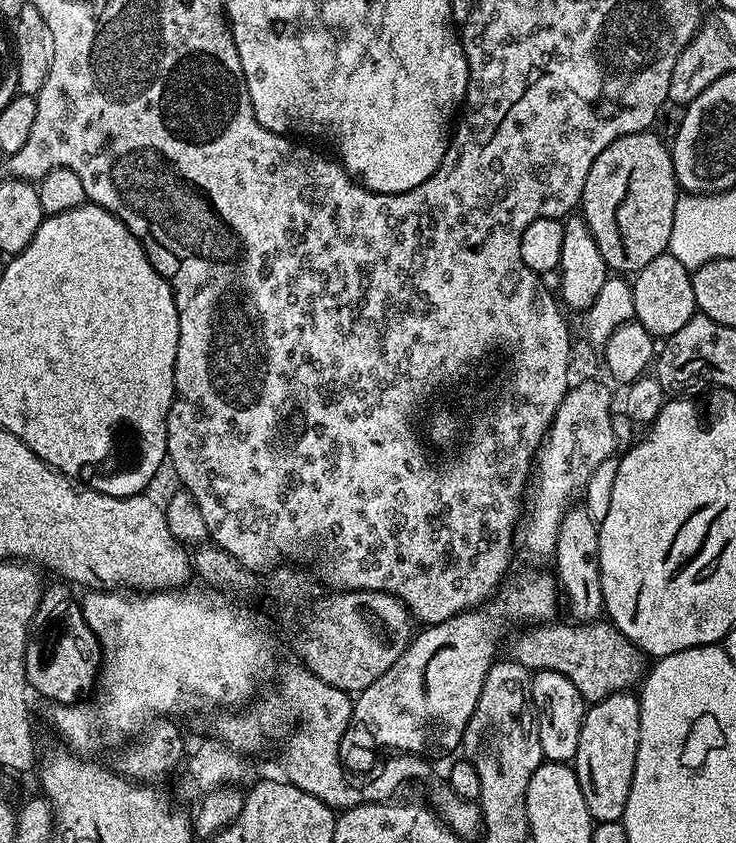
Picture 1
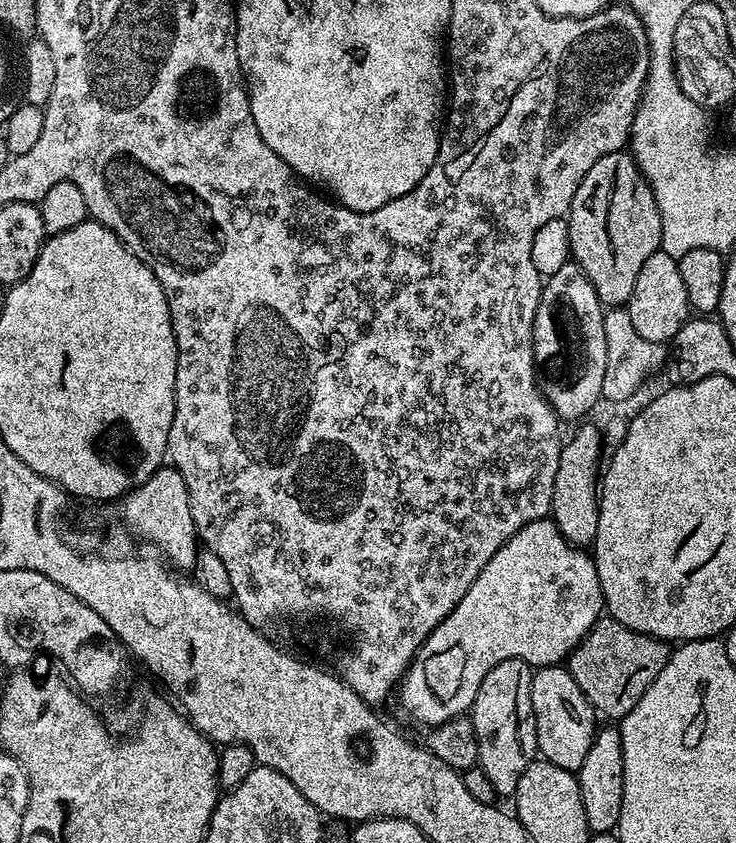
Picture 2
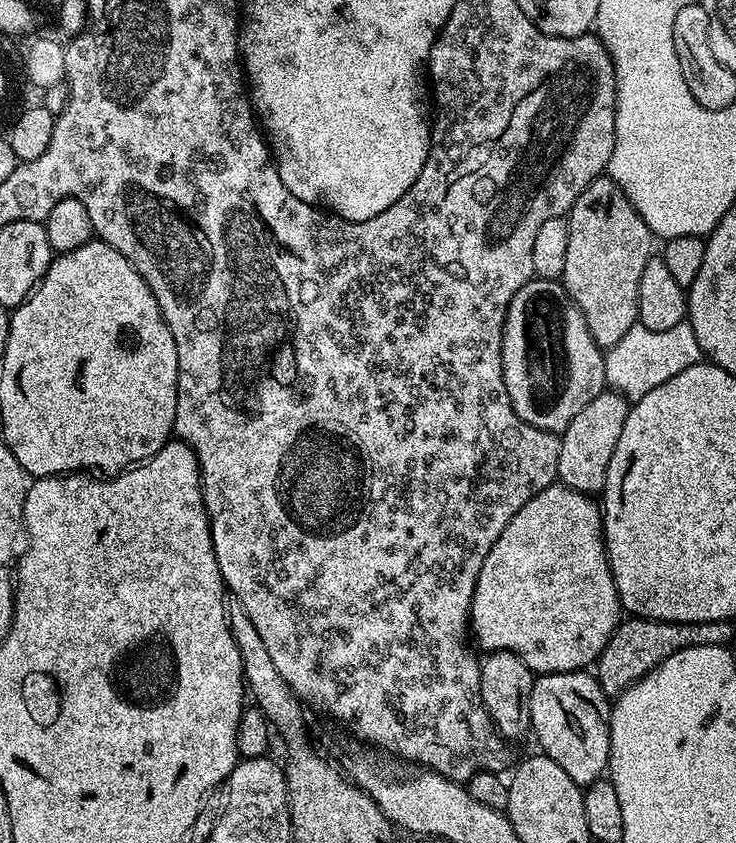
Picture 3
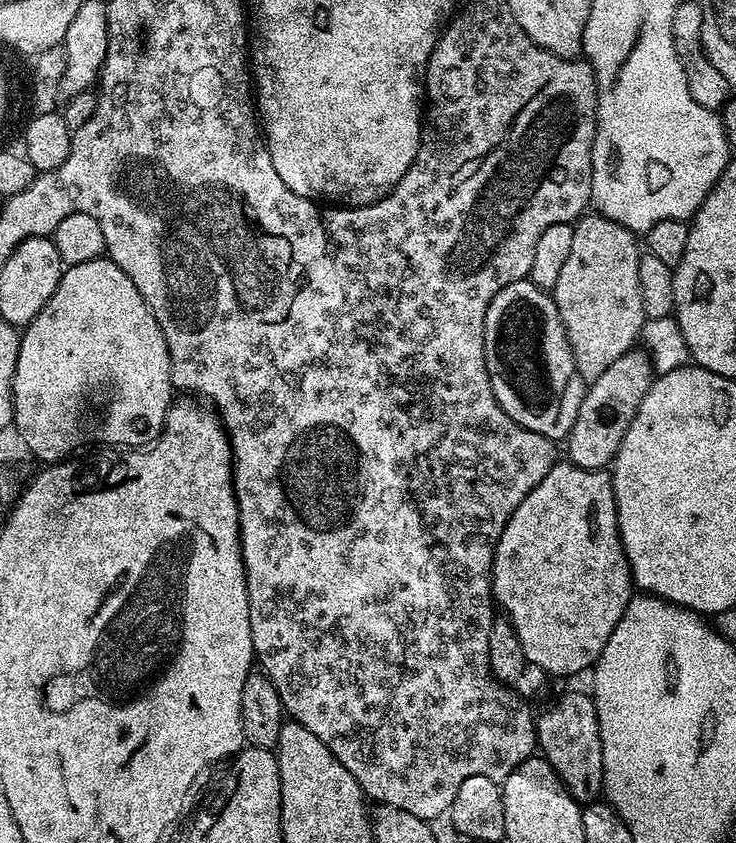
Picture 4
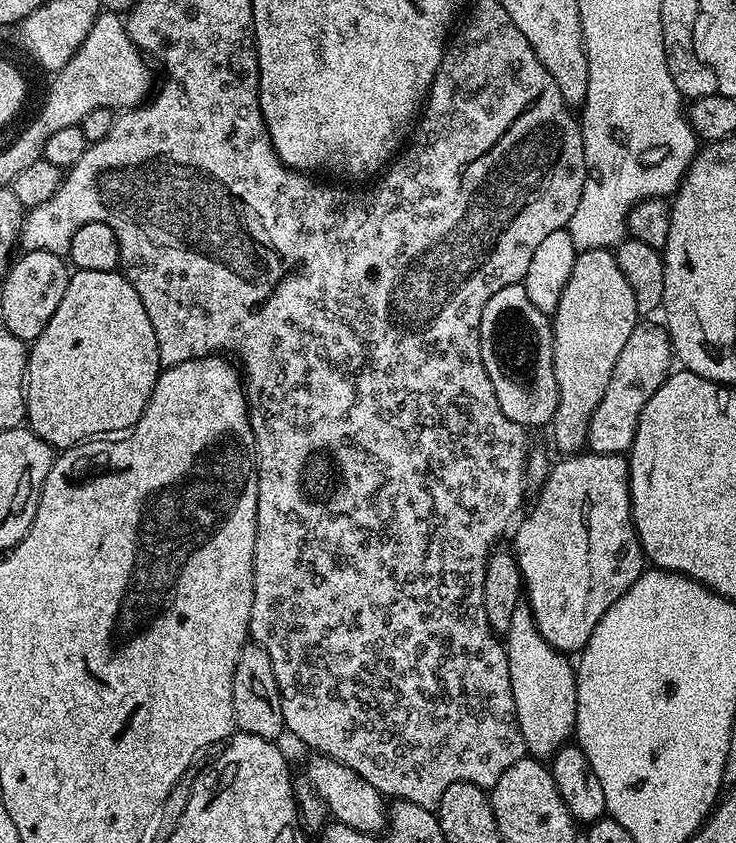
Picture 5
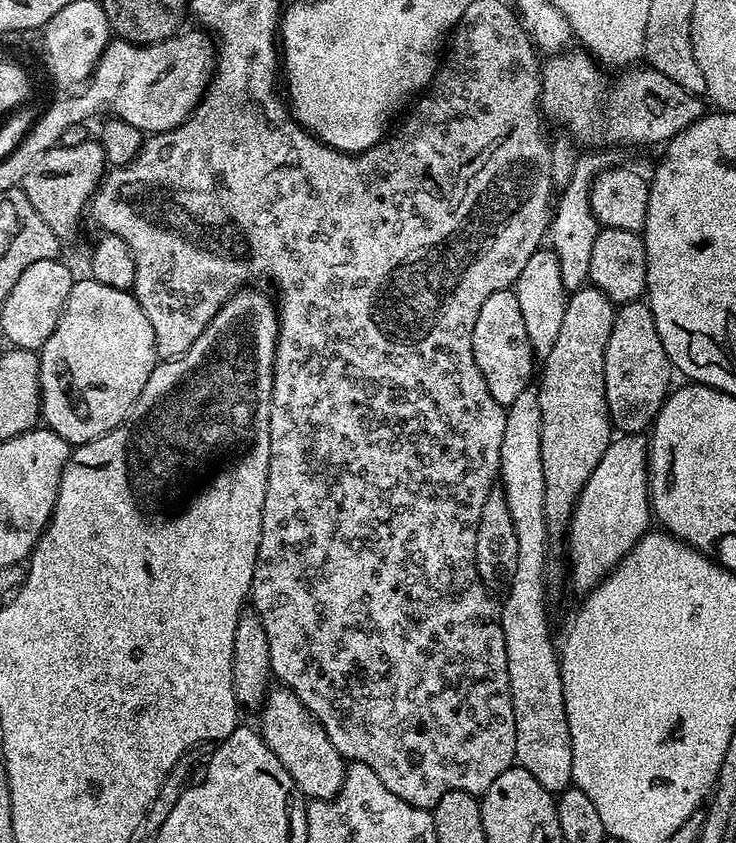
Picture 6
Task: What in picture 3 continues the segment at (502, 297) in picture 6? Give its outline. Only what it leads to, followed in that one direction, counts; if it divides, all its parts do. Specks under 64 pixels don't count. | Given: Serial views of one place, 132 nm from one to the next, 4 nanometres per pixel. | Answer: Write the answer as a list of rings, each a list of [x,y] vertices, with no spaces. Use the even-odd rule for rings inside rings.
[[[533,278],[526,286],[512,296],[504,313],[504,333],[502,334],[502,378],[504,395],[512,403],[512,411],[517,418],[539,431],[559,434],[574,422],[575,416],[600,392],[605,391],[605,353],[594,342],[586,326],[582,310],[569,300],[568,292],[560,280]]]

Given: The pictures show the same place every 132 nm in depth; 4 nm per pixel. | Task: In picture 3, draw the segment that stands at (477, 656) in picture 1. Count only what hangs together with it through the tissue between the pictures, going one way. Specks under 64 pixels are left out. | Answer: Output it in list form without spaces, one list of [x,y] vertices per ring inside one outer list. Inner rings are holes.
[[[553,482],[549,488],[543,488],[538,494],[529,496],[520,509],[512,513],[510,522],[502,530],[502,534],[496,536],[496,541],[489,547],[486,558],[480,561],[480,573],[478,582],[474,586],[472,594],[472,614],[470,617],[470,632],[476,635],[478,643],[484,647],[485,653],[489,652],[513,652],[530,666],[534,674],[547,674],[549,672],[579,672],[595,665],[599,660],[606,642],[612,637],[616,625],[621,623],[622,609],[620,599],[614,586],[614,578],[608,561],[608,551],[604,545],[604,513],[601,505],[596,504],[587,492],[579,492],[573,488],[567,488],[565,484]]]

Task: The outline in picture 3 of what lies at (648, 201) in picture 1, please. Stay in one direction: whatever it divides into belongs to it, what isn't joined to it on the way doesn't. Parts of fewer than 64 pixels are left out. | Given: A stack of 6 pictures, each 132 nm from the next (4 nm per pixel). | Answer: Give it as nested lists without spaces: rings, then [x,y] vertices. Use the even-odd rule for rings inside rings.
[[[607,174],[592,180],[590,186],[582,190],[578,202],[574,202],[566,219],[570,239],[566,246],[566,270],[562,283],[569,300],[573,300],[578,310],[582,310],[594,342],[602,350],[607,350],[615,346],[631,327],[638,324],[638,286],[642,282],[642,270],[646,262],[654,256],[654,237],[646,222],[642,222],[642,214],[638,214],[638,210],[630,206],[626,194],[622,194],[620,187]]]

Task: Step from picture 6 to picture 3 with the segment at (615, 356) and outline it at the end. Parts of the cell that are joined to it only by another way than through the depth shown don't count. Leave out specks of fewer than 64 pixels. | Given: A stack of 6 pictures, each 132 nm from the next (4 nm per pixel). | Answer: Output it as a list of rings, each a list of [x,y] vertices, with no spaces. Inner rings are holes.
[[[605,390],[598,394],[598,398],[594,398],[594,402],[590,402],[590,406],[575,416],[574,422],[570,422],[564,432],[559,433],[558,470],[555,473],[559,483],[579,492],[603,493],[606,470],[612,466],[614,446],[618,446],[622,426],[626,426],[629,407],[629,401],[620,393]]]

